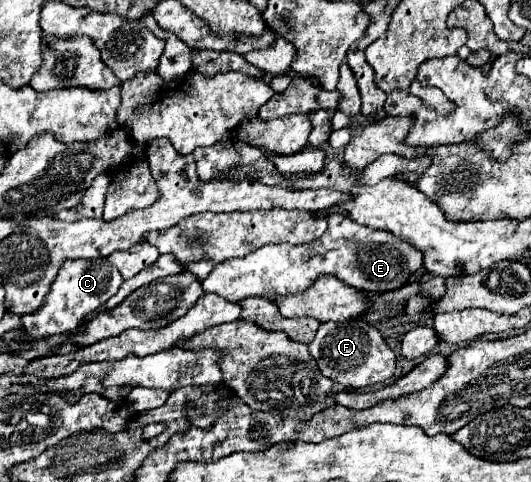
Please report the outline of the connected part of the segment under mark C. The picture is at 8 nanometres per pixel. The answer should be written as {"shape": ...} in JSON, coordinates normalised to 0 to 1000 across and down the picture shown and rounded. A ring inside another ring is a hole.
{"shape":[[[126,539],[126,548],[119,548],[104,585],[96,589],[96,602],[81,618],[81,631],[66,647],[40,656],[47,689],[66,701],[85,701],[89,693],[100,697],[145,685],[160,651],[179,643],[202,618],[209,618],[228,589],[232,577],[224,560],[209,552],[202,539]]]}

